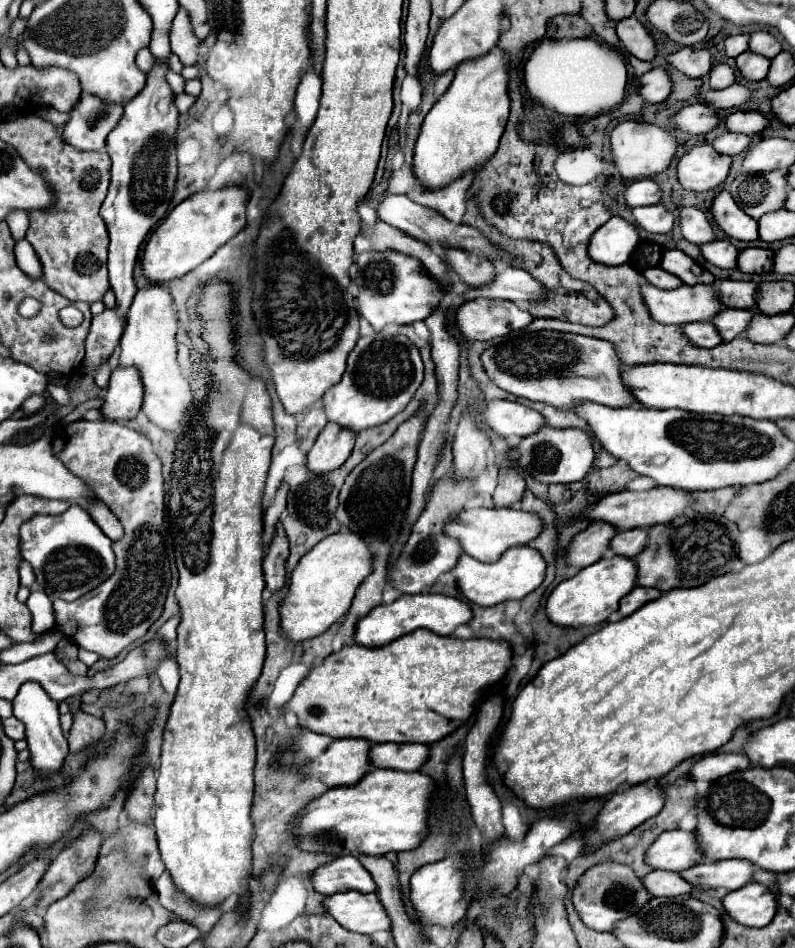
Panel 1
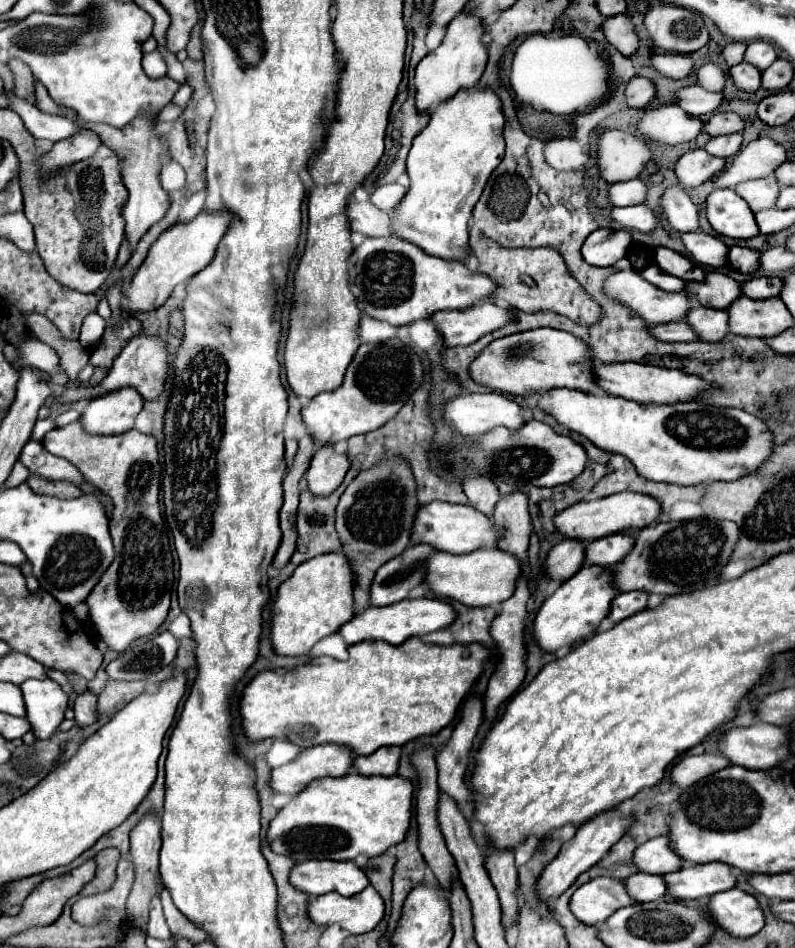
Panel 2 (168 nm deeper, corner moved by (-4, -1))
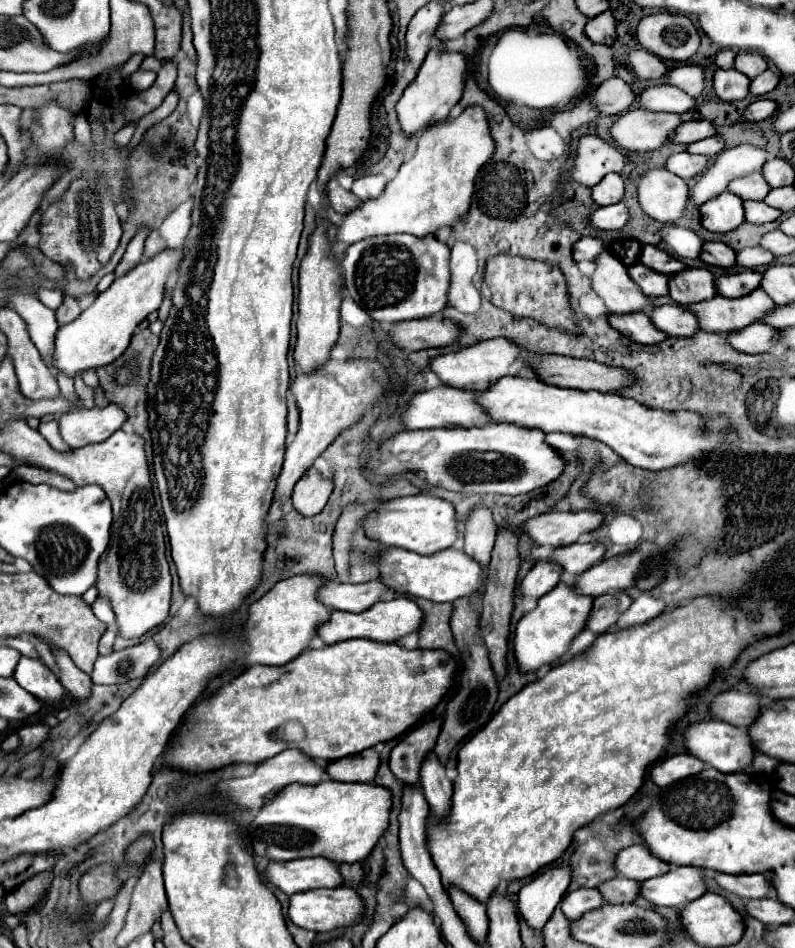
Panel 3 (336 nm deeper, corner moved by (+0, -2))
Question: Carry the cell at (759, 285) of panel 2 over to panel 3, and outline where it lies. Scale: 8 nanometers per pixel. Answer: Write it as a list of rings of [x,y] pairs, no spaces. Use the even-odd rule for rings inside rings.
[[[746,270],[746,272],[738,272],[738,274],[718,276],[716,288],[718,288],[718,294],[722,294],[726,298],[738,298],[738,296],[746,296],[746,294],[754,292],[756,288],[760,288],[760,280],[762,280],[760,272]]]

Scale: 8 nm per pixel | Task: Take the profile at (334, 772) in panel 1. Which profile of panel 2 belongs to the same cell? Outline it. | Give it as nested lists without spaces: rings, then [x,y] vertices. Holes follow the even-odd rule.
[[[308,747],[294,761],[274,767],[270,775],[270,787],[278,793],[296,795],[312,779],[342,777],[350,773],[354,755],[340,751],[340,747]]]

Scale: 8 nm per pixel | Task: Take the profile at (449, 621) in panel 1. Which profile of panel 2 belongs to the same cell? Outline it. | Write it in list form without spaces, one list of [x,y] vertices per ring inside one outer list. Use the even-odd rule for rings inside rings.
[[[404,599],[386,607],[368,607],[362,613],[356,613],[348,623],[344,623],[338,633],[348,643],[360,643],[360,641],[386,641],[390,645],[400,645],[408,637],[420,637],[438,629],[448,627],[452,623],[452,607],[440,599]]]

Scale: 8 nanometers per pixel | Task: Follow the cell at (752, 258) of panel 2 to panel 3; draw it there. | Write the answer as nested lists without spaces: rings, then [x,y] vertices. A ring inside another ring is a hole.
[[[706,242],[700,258],[706,264],[718,266],[718,268],[730,268],[730,266],[736,264],[736,252],[722,242]]]

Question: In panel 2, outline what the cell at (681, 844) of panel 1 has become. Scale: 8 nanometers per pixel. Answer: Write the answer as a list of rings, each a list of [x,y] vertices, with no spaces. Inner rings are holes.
[[[666,835],[654,837],[640,845],[634,851],[632,861],[638,867],[638,871],[652,875],[666,875],[684,867],[684,861],[670,849],[670,839]]]

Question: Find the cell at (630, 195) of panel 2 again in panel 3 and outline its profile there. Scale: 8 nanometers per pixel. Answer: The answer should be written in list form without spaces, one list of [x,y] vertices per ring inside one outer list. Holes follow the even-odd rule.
[[[606,174],[594,188],[592,188],[592,198],[598,206],[608,206],[608,204],[618,204],[624,196],[624,182],[620,174]]]

